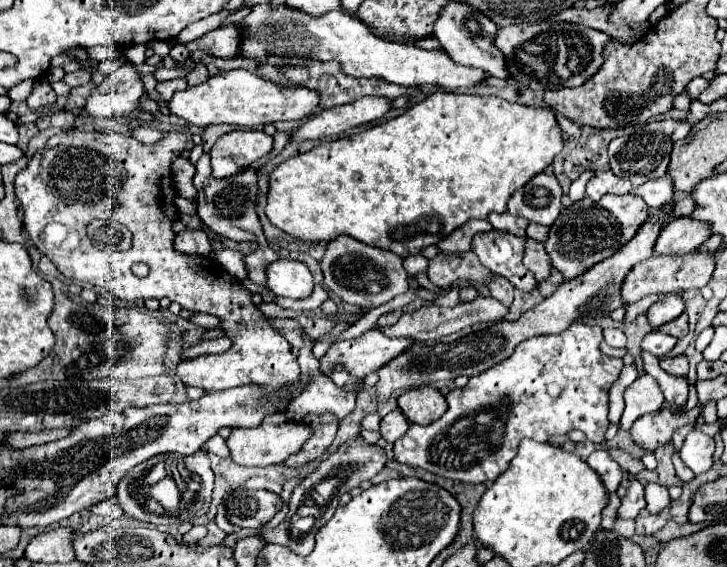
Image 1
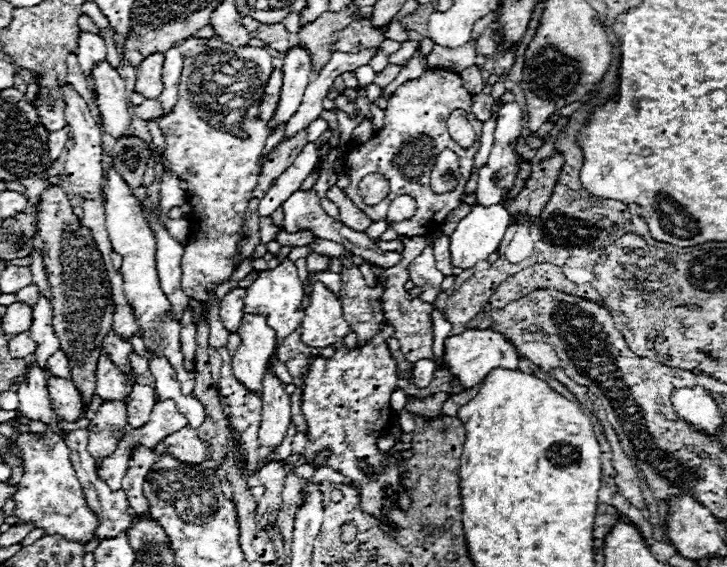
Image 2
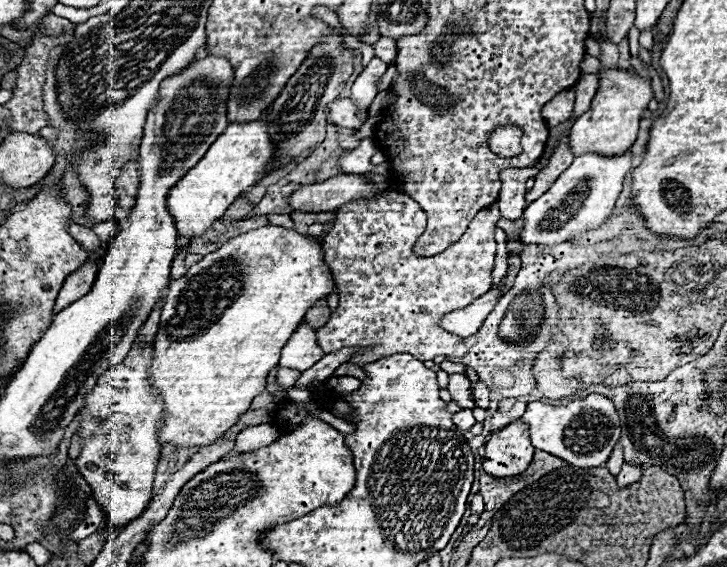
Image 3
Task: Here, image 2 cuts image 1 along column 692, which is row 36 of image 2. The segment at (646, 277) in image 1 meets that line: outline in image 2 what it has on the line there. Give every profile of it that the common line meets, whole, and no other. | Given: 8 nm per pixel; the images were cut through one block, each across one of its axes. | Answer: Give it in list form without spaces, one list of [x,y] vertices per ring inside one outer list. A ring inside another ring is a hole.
[[[242,16],[242,24],[244,28],[248,28],[252,38],[264,40],[270,48],[278,52],[288,52],[288,48],[292,48],[292,42],[290,42],[292,36],[284,28],[284,24],[260,24],[250,16]]]

